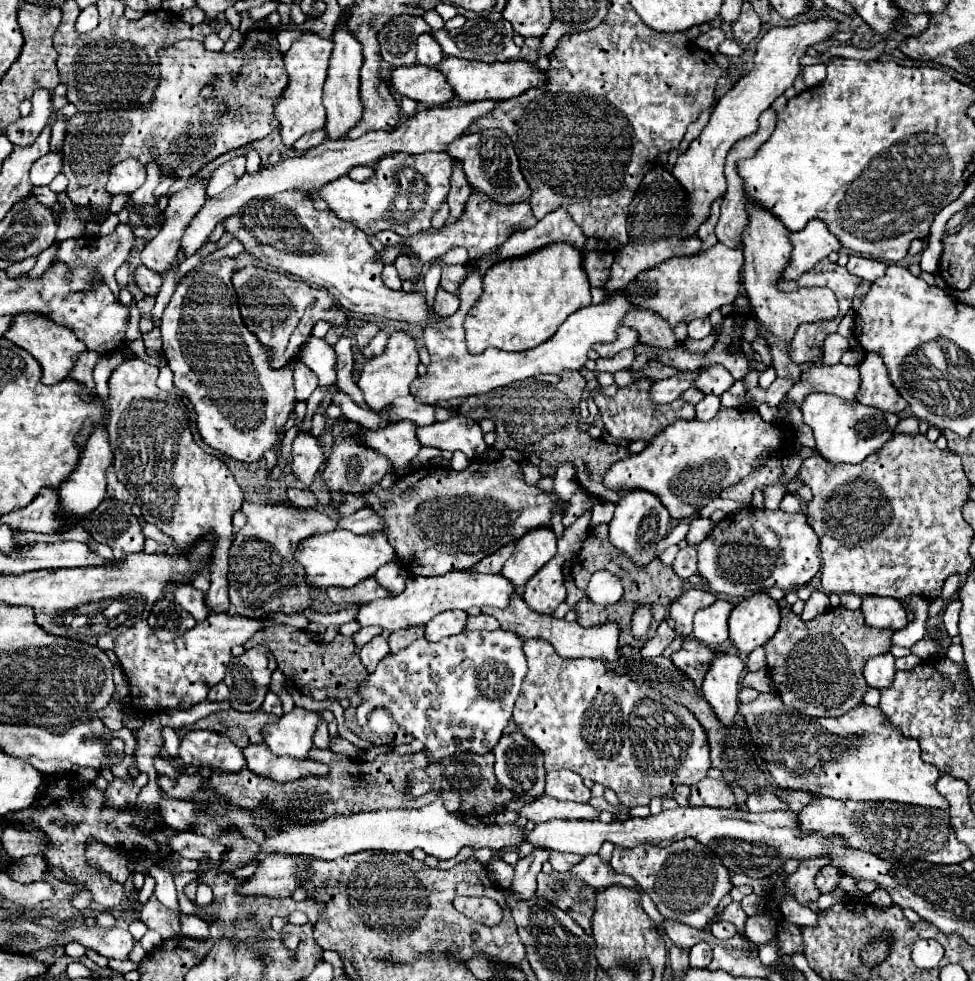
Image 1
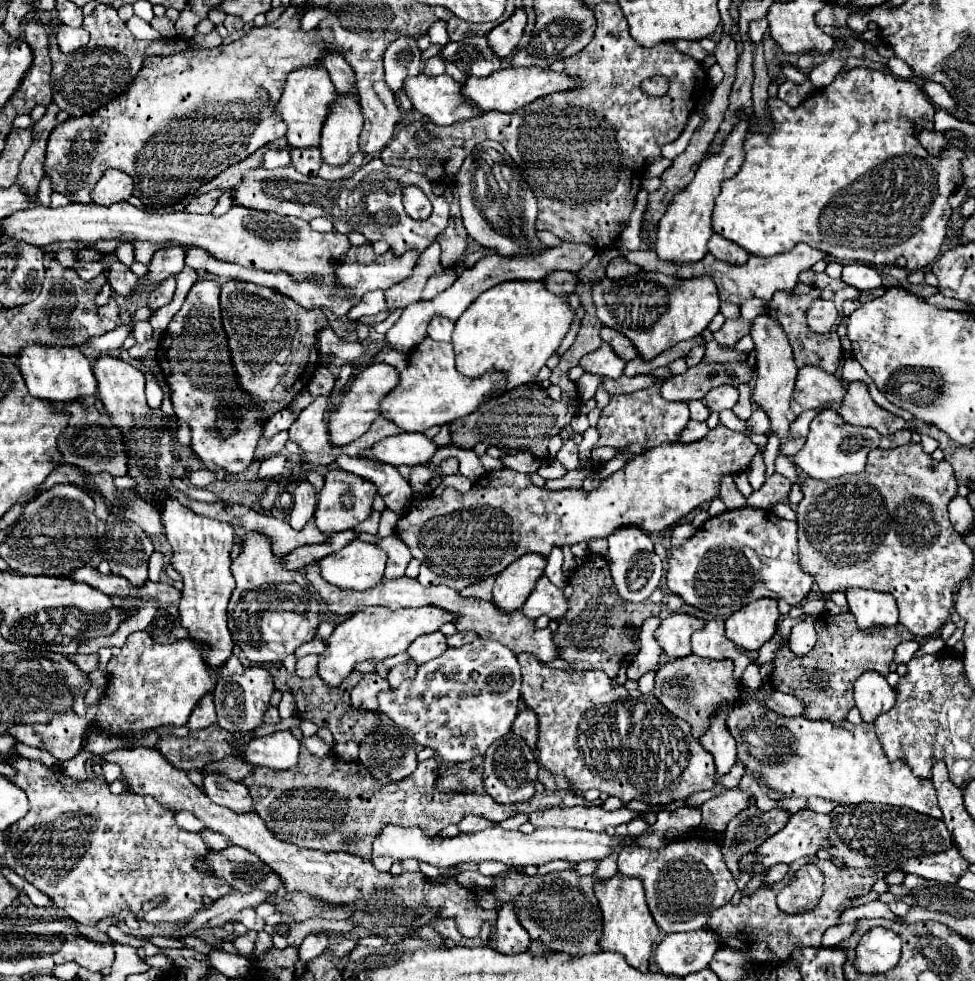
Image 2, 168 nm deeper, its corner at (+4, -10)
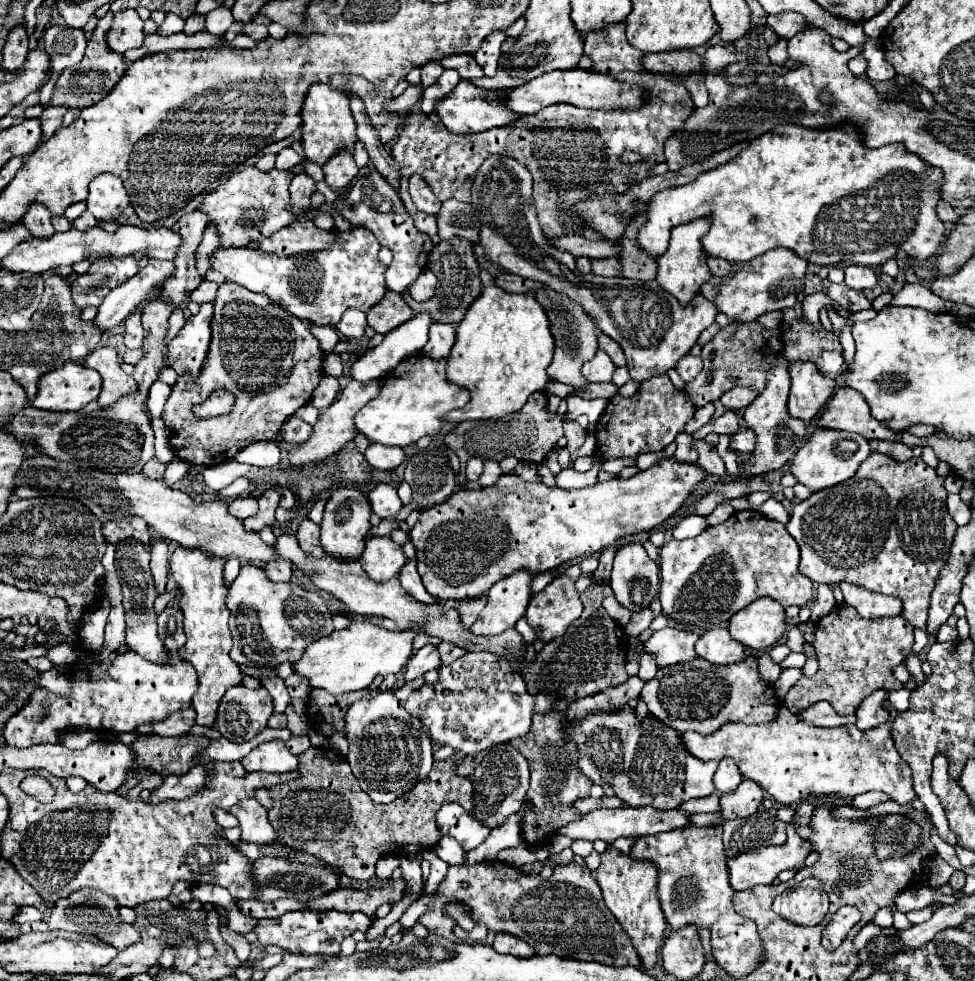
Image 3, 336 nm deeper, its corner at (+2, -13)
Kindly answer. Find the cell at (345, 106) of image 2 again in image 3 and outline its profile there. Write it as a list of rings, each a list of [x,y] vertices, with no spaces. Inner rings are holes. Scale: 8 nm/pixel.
[[[340,150],[334,156],[330,156],[322,168],[324,168],[326,184],[330,184],[336,190],[348,186],[354,180],[354,176],[358,174],[354,156],[348,150]]]

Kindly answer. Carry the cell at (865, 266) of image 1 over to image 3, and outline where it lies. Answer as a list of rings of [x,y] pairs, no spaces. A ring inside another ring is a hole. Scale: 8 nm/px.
[[[848,266],[844,282],[854,290],[868,290],[868,288],[876,286],[878,278],[876,278],[874,270],[868,266]]]

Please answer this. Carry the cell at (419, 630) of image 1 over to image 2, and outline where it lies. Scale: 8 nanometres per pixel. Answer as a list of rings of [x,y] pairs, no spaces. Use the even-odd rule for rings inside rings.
[[[414,661],[396,665],[396,667],[392,667],[392,671],[388,675],[388,683],[390,683],[390,687],[400,687],[400,683],[404,679],[410,679],[414,673],[416,673],[416,663]]]

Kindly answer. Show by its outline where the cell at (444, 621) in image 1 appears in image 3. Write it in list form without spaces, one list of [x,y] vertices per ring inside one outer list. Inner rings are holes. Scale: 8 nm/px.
[[[426,644],[426,646],[420,648],[420,650],[410,658],[410,662],[406,664],[406,668],[404,668],[404,680],[410,682],[410,680],[414,680],[414,678],[420,678],[424,672],[436,670],[438,666],[440,666],[440,654],[438,654],[436,646]]]

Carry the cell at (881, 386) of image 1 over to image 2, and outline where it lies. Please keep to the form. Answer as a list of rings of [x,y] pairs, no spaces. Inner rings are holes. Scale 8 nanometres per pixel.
[[[858,381],[848,385],[848,391],[846,391],[846,395],[838,407],[838,415],[842,415],[842,419],[850,425],[872,427],[880,435],[892,435],[892,433],[906,427],[904,419],[878,407],[872,401],[866,385],[858,383]]]

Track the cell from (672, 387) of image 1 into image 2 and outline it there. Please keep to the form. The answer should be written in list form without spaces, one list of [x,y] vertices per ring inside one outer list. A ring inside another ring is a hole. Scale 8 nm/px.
[[[702,361],[696,367],[690,367],[682,375],[674,375],[664,381],[662,397],[666,401],[692,401],[704,399],[708,391],[720,385],[742,385],[754,379],[754,367],[746,361],[736,363],[708,363]]]

